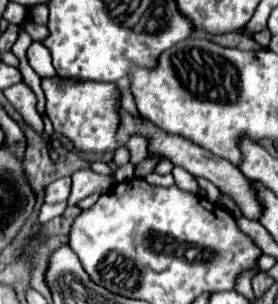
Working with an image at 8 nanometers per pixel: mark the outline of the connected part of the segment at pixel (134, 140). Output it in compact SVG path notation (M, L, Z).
M130 135L128 143L124 143L122 147L128 149L132 165L138 165L148 155L148 141L144 137L140 137L140 135Z

